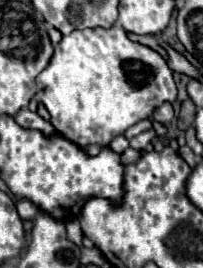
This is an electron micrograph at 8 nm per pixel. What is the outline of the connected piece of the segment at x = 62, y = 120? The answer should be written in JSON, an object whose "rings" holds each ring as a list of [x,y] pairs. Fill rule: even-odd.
{"rings":[[[116,24],[112,28],[84,28],[64,36],[54,50],[48,68],[38,76],[38,100],[48,108],[54,128],[78,146],[106,146],[112,138],[124,134],[126,128],[152,116],[162,102],[176,100],[176,84],[166,60],[148,46],[132,42],[126,30]]]}

